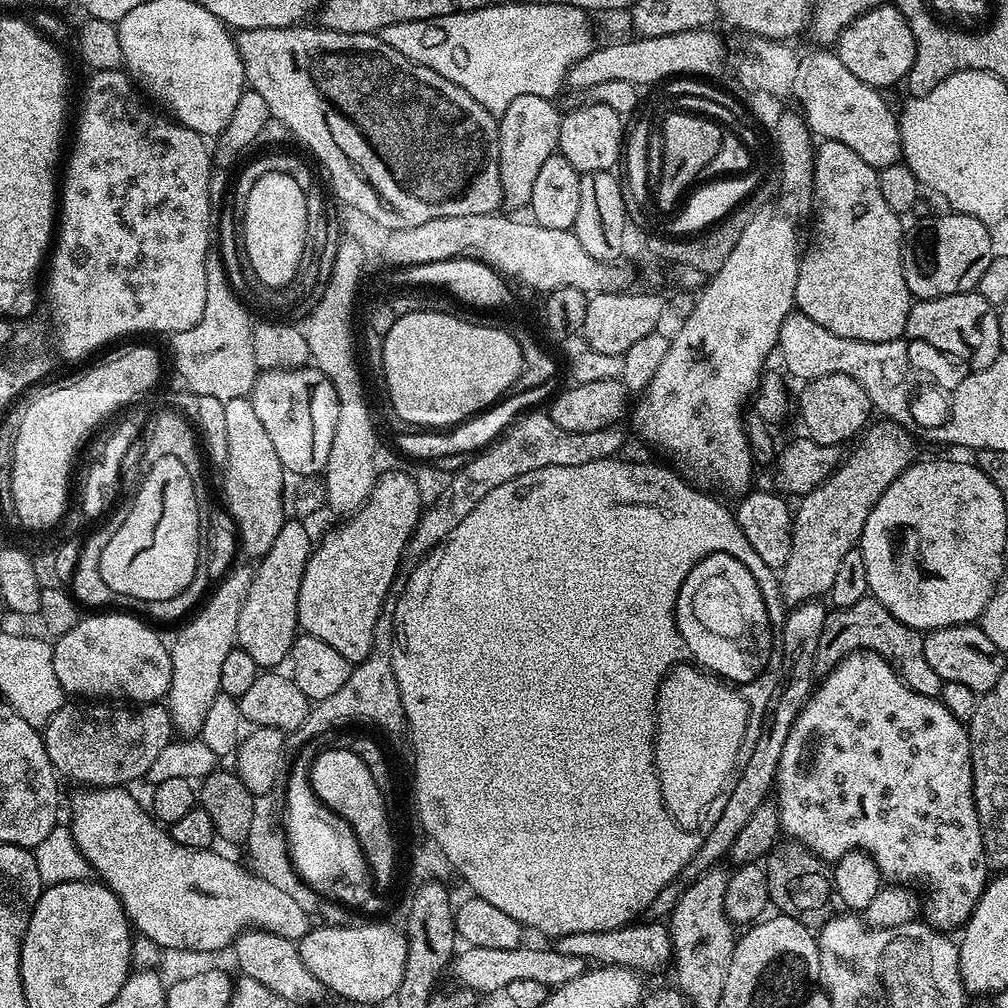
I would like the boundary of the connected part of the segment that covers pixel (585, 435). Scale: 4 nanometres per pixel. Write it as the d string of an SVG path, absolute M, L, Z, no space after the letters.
M532 410L521 415L495 443L477 451L471 457L473 460L451 477L451 484L443 497L421 511L420 521L404 548L402 564L405 569L415 568L432 549L437 548L445 539L446 529L450 530L462 522L462 518L466 518L466 514L470 514L470 510L474 510L474 506L478 506L478 502L482 502L494 486L502 486L502 482L510 482L510 478L518 478L518 474L526 474L542 466L586 466L586 462L606 460L615 457L619 453L616 451L624 444L619 427L609 426L593 432L567 432L552 420L547 411L542 411Z

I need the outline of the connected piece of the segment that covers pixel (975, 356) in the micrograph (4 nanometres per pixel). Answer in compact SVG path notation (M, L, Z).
M979 291L959 292L933 300L916 300L906 318L904 336L908 340L930 342L954 359L964 359L972 370L990 366L1000 357L997 305L986 302Z

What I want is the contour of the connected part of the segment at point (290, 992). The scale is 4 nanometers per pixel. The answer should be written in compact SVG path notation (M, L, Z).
M247 930L240 933L234 941L236 948L236 964L243 975L254 978L254 982L262 982L266 990L274 990L287 1000L293 1000L298 1006L304 1006L311 1000L320 1000L326 996L326 989L310 970L306 970L306 962L302 962L299 947L293 941L280 937L277 933L261 930Z

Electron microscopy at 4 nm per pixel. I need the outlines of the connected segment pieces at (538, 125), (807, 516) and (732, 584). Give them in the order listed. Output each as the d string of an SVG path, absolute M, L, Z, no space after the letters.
M522 94L514 98L514 102L510 102L504 112L499 113L496 145L500 163L500 194L505 209L528 208L538 170L542 170L546 158L550 158L559 149L562 112L552 103L546 96Z
M891 420L879 421L863 431L862 440L850 456L847 455L823 483L799 499L799 506L796 506L793 515L790 556L784 563L780 576L780 593L784 595L785 605L795 606L805 604L807 600L827 597L830 586L834 586L834 573L838 570L839 563L846 554L855 549L864 533L870 510L901 473L915 463L916 444L904 430L905 427Z
M730 554L707 555L690 570L676 599L676 625L689 655L729 683L746 686L771 665L774 628L766 614L765 599L747 564Z

